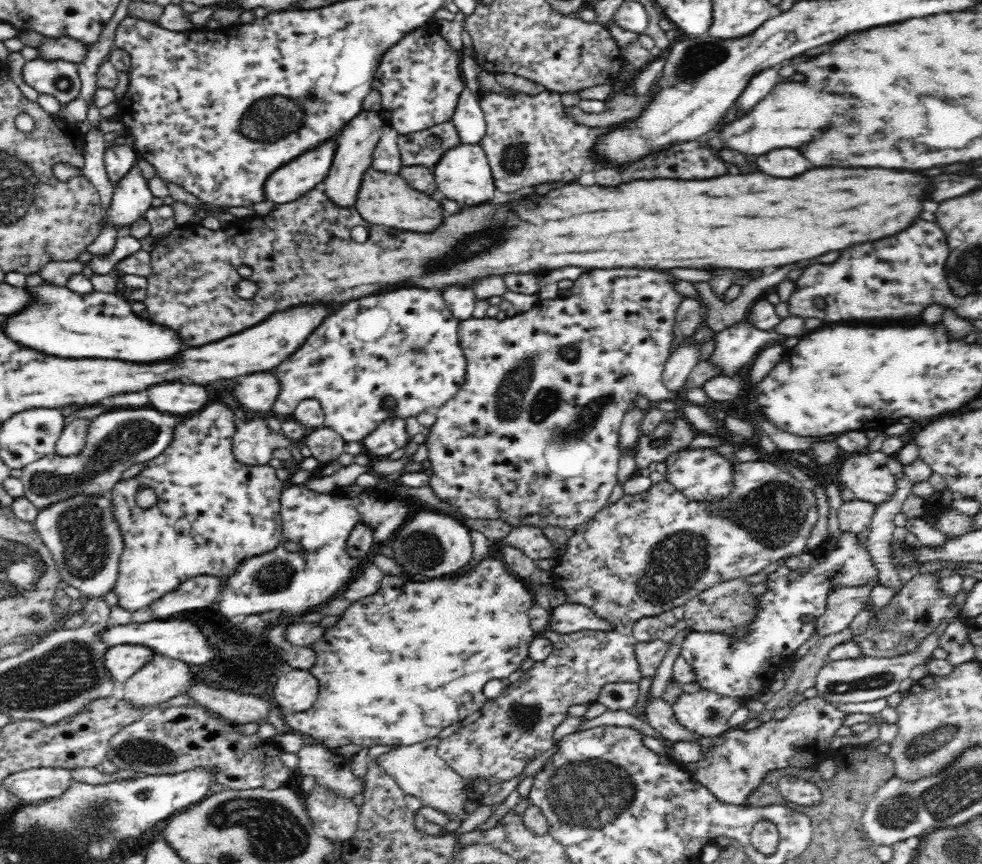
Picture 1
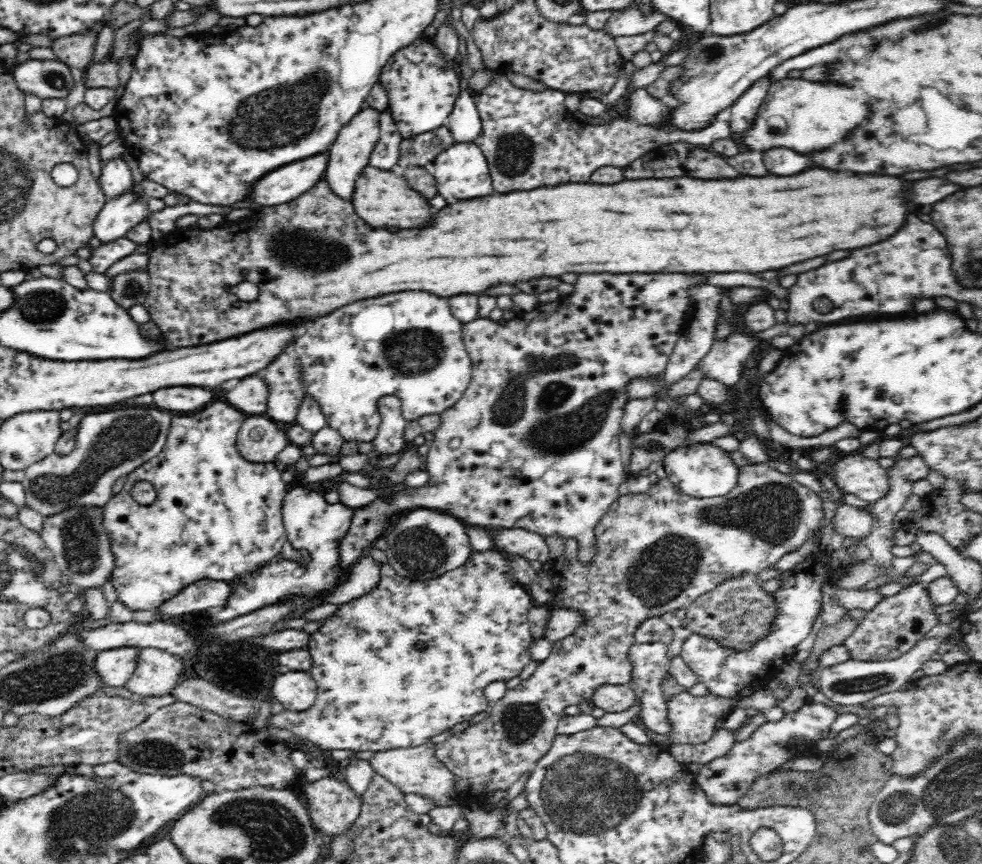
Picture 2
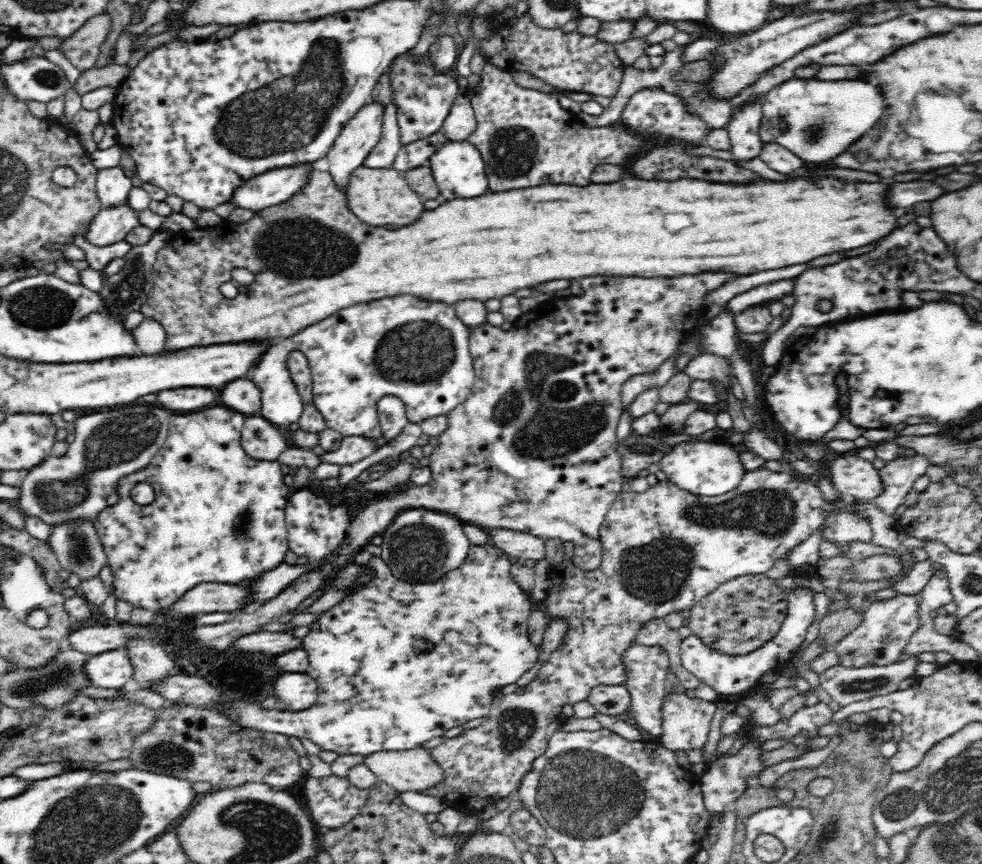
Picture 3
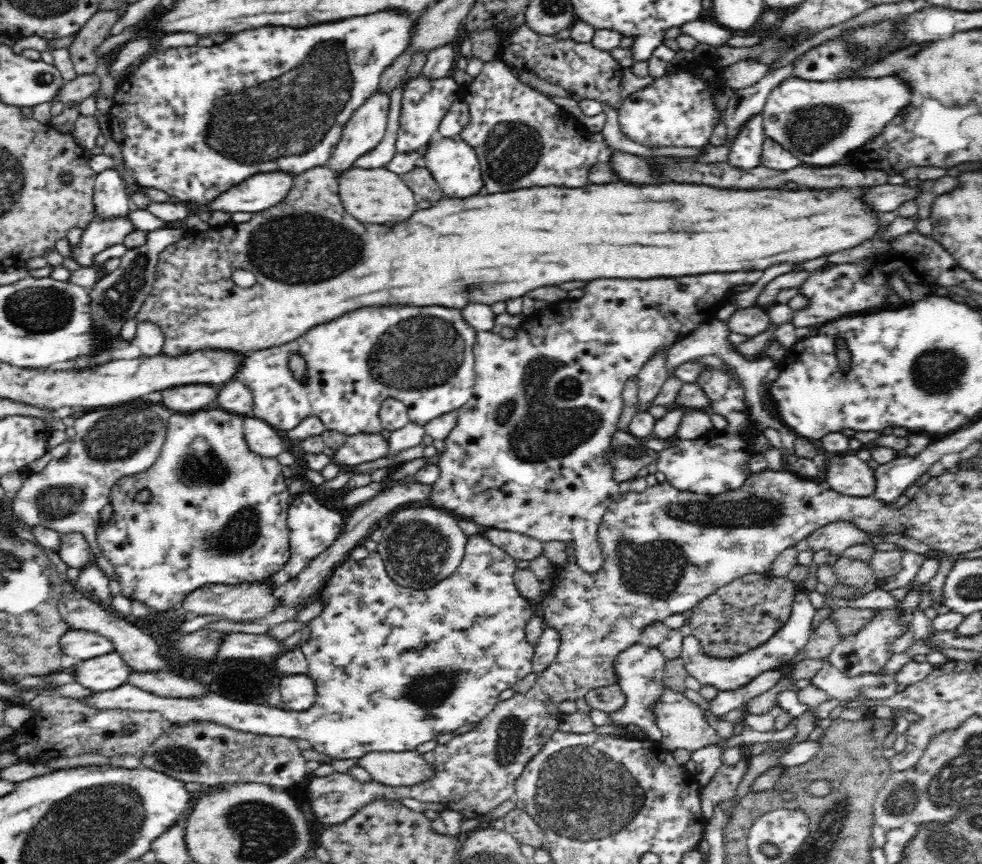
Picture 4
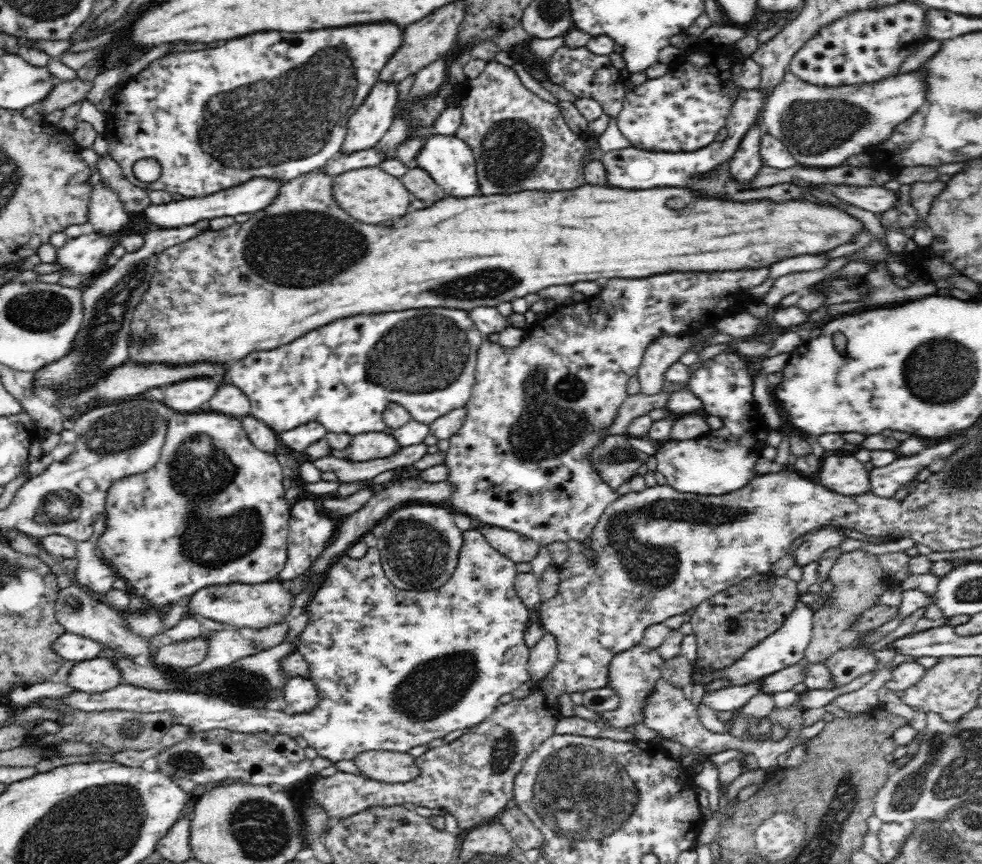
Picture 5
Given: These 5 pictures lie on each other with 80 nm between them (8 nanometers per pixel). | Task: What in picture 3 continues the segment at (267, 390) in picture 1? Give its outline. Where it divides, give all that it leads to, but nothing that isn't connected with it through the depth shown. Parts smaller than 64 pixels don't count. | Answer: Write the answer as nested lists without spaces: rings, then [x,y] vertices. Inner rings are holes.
[[[234,380],[226,384],[221,396],[224,407],[244,416],[258,414],[262,407],[260,389],[250,380]]]

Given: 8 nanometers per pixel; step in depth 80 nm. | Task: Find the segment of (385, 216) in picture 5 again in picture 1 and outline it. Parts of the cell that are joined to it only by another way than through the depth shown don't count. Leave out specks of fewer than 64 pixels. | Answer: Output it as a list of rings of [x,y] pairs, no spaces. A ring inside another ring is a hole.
[[[372,167],[362,174],[360,192],[354,204],[356,204],[356,212],[362,214],[361,217],[370,224],[414,230],[414,232],[432,232],[434,228],[438,228],[438,224],[442,224],[444,218],[442,208],[434,198],[410,188],[400,176],[378,172]]]

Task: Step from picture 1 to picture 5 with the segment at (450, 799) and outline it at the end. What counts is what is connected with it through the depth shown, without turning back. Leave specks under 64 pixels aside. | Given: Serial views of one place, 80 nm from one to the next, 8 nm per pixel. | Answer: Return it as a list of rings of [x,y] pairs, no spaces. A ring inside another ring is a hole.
[[[367,751],[353,759],[356,767],[369,780],[382,783],[402,783],[418,777],[415,759],[407,753]]]

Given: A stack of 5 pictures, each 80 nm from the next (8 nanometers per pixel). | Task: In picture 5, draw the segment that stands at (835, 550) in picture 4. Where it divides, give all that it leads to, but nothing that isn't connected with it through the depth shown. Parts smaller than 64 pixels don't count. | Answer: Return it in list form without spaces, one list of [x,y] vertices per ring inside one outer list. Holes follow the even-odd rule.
[[[830,527],[820,528],[809,535],[808,539],[802,543],[802,546],[793,553],[794,565],[804,568],[810,563],[820,560],[824,551],[829,548],[840,547],[842,540],[846,538],[846,534],[837,531],[836,528]]]

